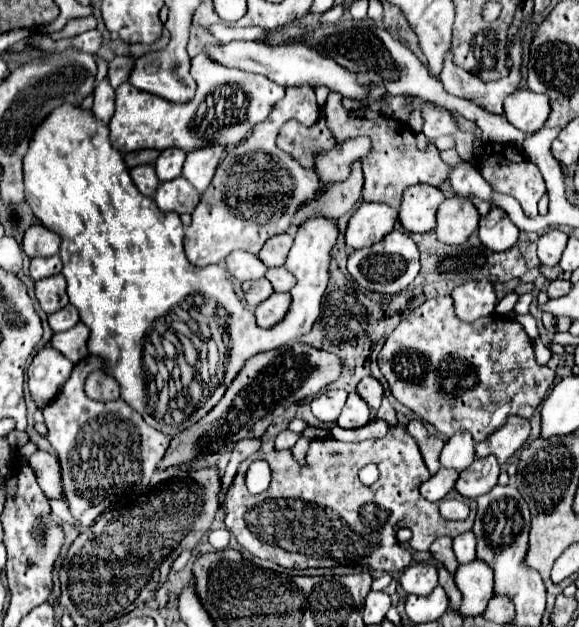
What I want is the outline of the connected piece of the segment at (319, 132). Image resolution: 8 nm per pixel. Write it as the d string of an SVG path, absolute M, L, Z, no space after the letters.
M320 118L314 128L306 128L296 120L288 120L280 128L276 144L280 150L292 154L306 168L314 168L314 152L322 148L332 148L336 144L336 138L328 130L324 118Z

